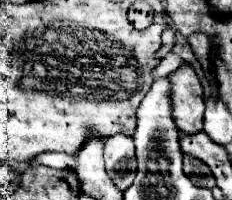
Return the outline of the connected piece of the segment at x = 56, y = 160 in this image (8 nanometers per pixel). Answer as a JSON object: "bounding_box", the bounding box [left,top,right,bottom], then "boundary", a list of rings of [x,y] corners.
{"bounding_box":[30,153,76,169],"boundary":[[[42,153],[34,161],[30,161],[30,165],[32,167],[48,165],[48,167],[54,167],[54,169],[74,169],[76,161],[68,153]]]}

